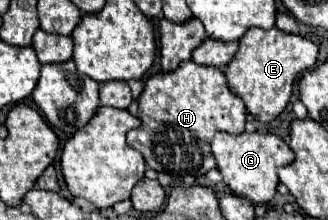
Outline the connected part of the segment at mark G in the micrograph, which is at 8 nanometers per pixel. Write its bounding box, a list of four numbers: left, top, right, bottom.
[211,132,295,204]

